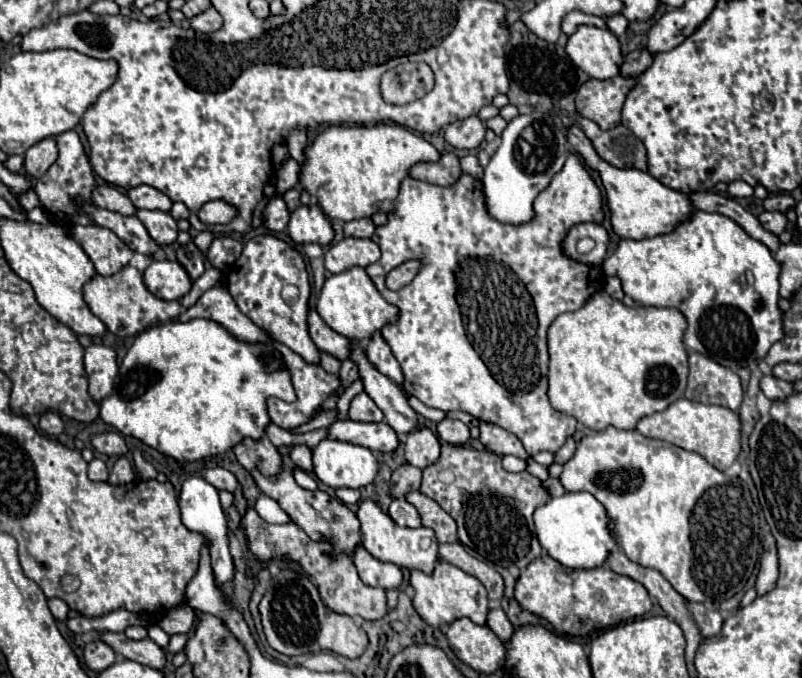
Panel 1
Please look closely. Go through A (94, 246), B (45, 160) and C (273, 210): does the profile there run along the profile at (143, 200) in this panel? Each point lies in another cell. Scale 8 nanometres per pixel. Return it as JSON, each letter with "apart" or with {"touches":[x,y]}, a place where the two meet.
{"A":"apart","B":"apart","C":"apart"}

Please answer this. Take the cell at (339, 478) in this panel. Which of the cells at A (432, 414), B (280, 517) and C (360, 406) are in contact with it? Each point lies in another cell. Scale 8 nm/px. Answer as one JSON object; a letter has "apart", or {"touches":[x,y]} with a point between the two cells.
{"A":"apart","B":"apart","C":"apart"}

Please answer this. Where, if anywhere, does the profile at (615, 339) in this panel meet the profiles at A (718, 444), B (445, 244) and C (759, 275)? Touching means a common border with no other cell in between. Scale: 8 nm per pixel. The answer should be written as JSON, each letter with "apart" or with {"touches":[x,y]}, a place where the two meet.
{"A":{"touches":[658,411]},"B":{"touches":[548,360]},"C":{"touches":[679,311]}}

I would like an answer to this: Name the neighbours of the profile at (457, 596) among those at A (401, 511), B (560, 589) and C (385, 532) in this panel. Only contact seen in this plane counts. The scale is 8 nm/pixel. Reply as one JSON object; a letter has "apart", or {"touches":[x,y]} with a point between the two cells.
{"A":"apart","B":"apart","C":{"touches":[424,571]}}

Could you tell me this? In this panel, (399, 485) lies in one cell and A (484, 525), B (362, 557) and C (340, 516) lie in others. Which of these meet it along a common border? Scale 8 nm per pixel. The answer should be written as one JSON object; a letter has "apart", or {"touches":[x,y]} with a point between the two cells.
{"A":{"touches":[421,478]},"B":"apart","C":"apart"}

